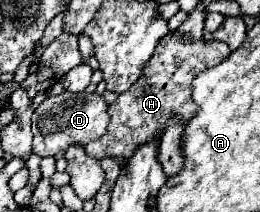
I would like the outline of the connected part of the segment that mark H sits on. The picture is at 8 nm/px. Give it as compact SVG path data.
M178 33L166 35L156 47L148 65L144 65L144 73L140 75L136 85L126 93L118 95L114 103L108 103L108 115L110 115L108 129L104 137L92 141L86 147L86 153L98 161L112 157L122 167L128 165L128 157L132 157L136 145L144 145L144 141L152 141L156 133L164 133L170 117L178 117L182 125L188 125L188 121L196 115L196 103L192 101L192 89L190 89L192 79L198 73L228 59L230 53L232 51L228 49L228 45L220 41L200 39L184 43L182 35Z

